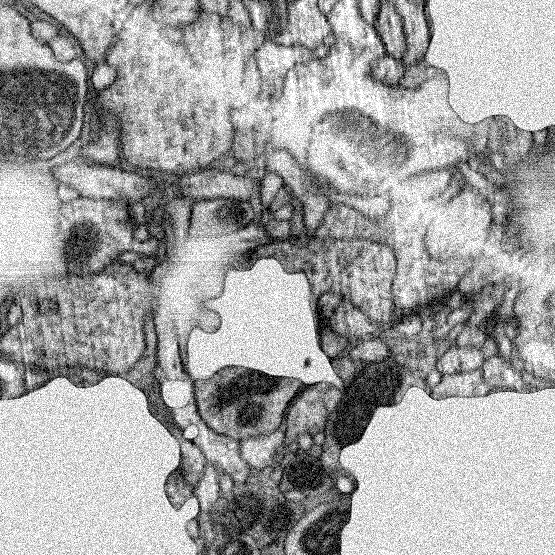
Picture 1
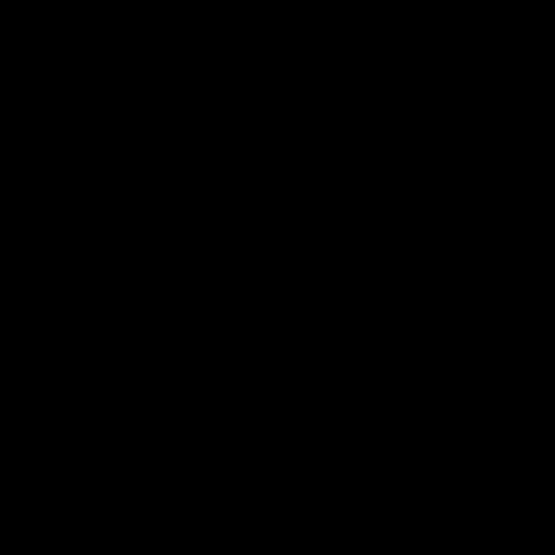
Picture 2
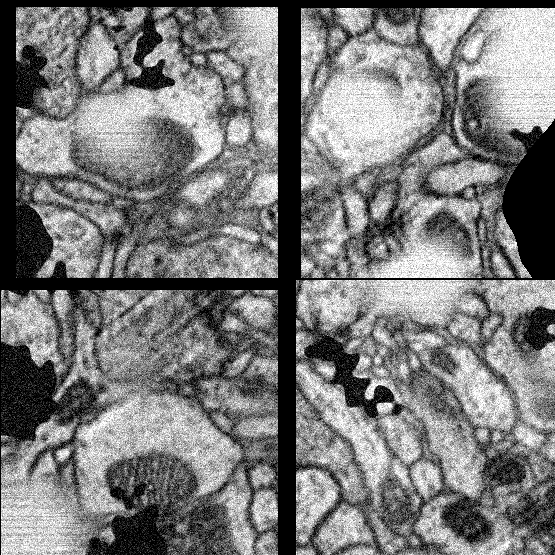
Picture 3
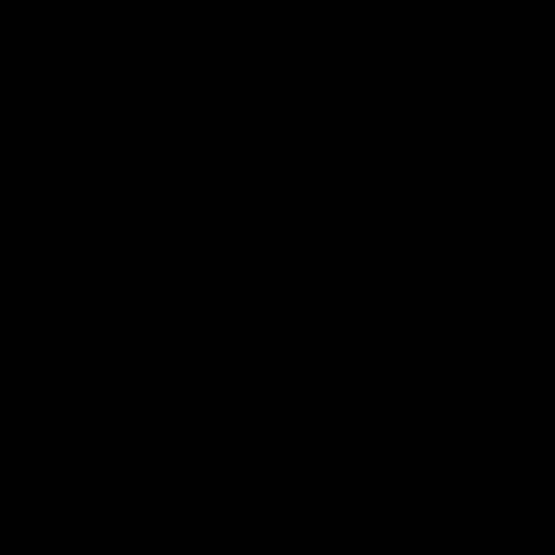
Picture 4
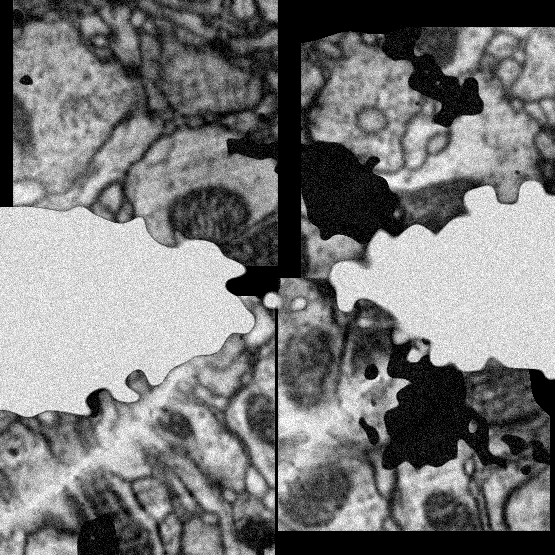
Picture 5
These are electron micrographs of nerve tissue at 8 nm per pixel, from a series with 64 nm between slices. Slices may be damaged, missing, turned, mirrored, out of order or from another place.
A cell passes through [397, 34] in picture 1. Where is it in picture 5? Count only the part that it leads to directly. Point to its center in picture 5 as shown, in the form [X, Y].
[446, 40]

